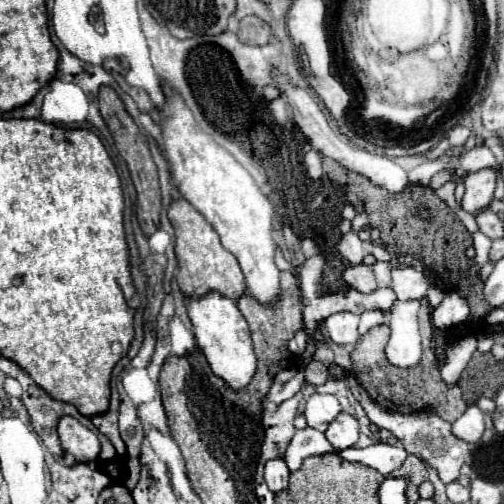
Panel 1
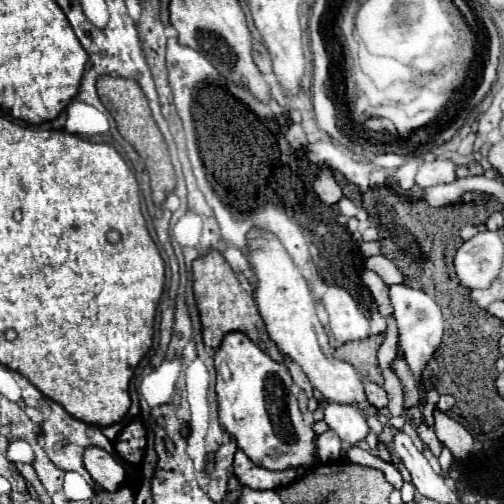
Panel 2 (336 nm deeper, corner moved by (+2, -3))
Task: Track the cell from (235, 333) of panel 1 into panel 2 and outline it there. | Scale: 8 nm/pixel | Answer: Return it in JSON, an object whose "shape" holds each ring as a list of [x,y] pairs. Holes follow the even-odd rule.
{"shape":[[[228,333],[222,345],[214,353],[214,363],[216,363],[216,395],[218,395],[218,407],[220,407],[220,425],[236,441],[238,449],[242,449],[256,465],[268,471],[286,471],[286,469],[296,469],[300,465],[312,467],[314,451],[316,451],[314,431],[310,425],[304,423],[304,417],[298,409],[298,401],[292,387],[294,383],[286,365],[272,361],[244,333]],[[270,451],[274,451],[276,455],[270,457],[268,455]]]}

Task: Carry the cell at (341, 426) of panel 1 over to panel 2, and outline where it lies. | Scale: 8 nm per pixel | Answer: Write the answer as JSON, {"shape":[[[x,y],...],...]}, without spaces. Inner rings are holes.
{"shape":[[[334,431],[318,437],[318,457],[322,463],[336,463],[340,459],[340,437]]]}

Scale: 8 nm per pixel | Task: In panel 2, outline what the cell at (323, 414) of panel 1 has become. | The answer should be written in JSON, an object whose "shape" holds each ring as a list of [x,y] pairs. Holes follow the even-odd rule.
{"shape":[[[328,403],[324,407],[324,421],[332,431],[338,433],[342,441],[348,441],[350,445],[364,441],[370,431],[366,417],[360,411],[356,411],[354,407],[344,407],[336,403]]]}

